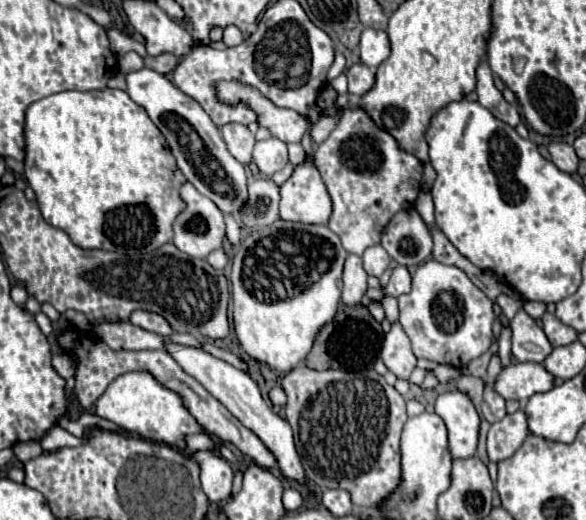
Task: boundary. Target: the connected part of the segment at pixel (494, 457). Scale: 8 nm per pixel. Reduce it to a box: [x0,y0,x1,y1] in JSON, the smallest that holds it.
[487,409,529,463]

